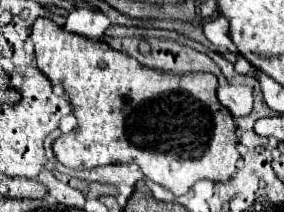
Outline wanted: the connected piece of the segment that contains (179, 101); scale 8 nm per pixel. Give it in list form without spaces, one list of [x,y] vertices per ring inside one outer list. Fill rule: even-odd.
[[[43,16],[33,22],[31,40],[35,44],[35,58],[39,70],[53,84],[63,86],[77,118],[77,126],[69,134],[61,134],[53,142],[55,158],[63,166],[95,168],[113,162],[137,164],[149,180],[171,190],[173,194],[185,194],[197,180],[203,178],[213,182],[225,182],[231,178],[239,160],[239,152],[235,148],[235,122],[229,110],[225,110],[225,106],[217,102],[217,78],[213,74],[167,74],[147,68],[125,52],[113,50],[105,42],[71,34]]]

